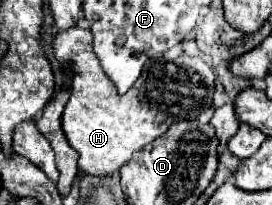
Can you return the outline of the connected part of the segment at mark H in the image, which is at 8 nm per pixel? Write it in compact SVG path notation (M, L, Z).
M80 18L76 26L58 32L54 40L54 54L68 70L72 64L72 94L62 114L64 134L74 150L78 150L78 168L84 174L98 178L118 172L134 152L162 136L174 122L184 116L200 116L212 106L214 72L202 58L180 56L176 60L148 60L142 76L126 94L118 94L114 82L102 70L92 48L90 22Z

